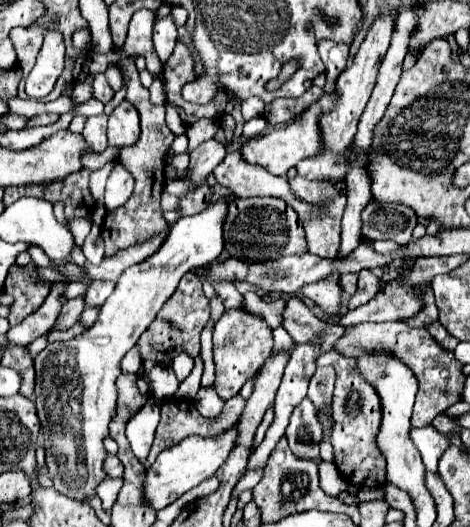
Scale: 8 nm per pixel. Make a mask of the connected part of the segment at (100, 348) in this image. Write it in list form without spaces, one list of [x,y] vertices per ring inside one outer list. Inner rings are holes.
[[[220,197],[204,211],[180,217],[152,257],[122,273],[114,293],[102,305],[98,321],[88,331],[70,341],[48,343],[48,347],[34,357],[34,395],[42,425],[46,465],[54,489],[68,499],[90,503],[90,499],[96,497],[96,487],[108,479],[108,473],[104,471],[104,459],[108,455],[104,439],[110,435],[108,427],[118,407],[116,379],[122,373],[120,361],[136,345],[160,307],[174,293],[182,275],[210,265],[220,257],[224,251],[222,225],[228,207],[228,197]]]

